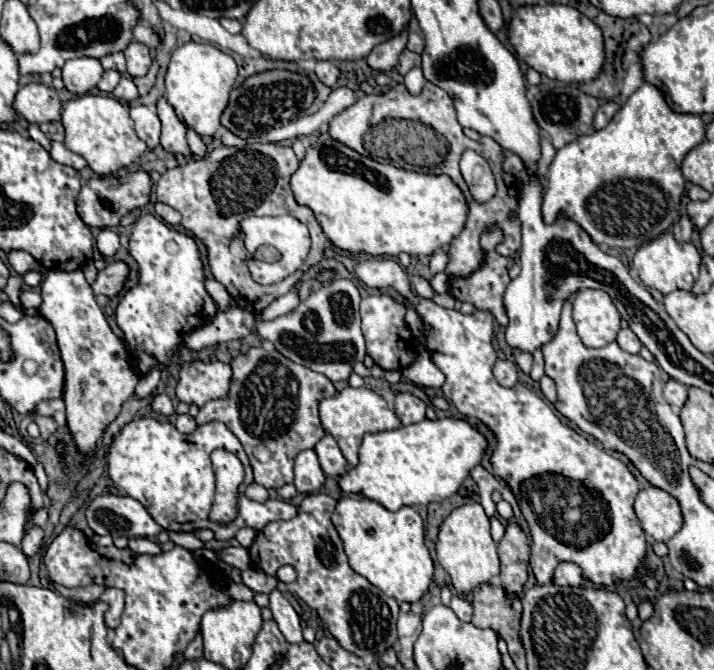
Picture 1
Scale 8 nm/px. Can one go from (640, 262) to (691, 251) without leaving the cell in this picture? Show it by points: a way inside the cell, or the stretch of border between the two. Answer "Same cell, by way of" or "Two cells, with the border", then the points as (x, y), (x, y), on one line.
Same cell, by way of (662, 262), (675, 258)

